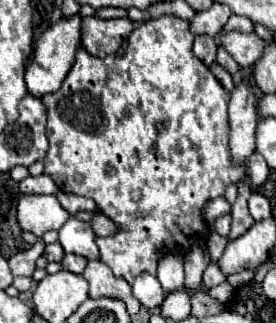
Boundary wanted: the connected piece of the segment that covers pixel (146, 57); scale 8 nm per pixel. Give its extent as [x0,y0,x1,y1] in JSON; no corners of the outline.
[42,17,246,283]

